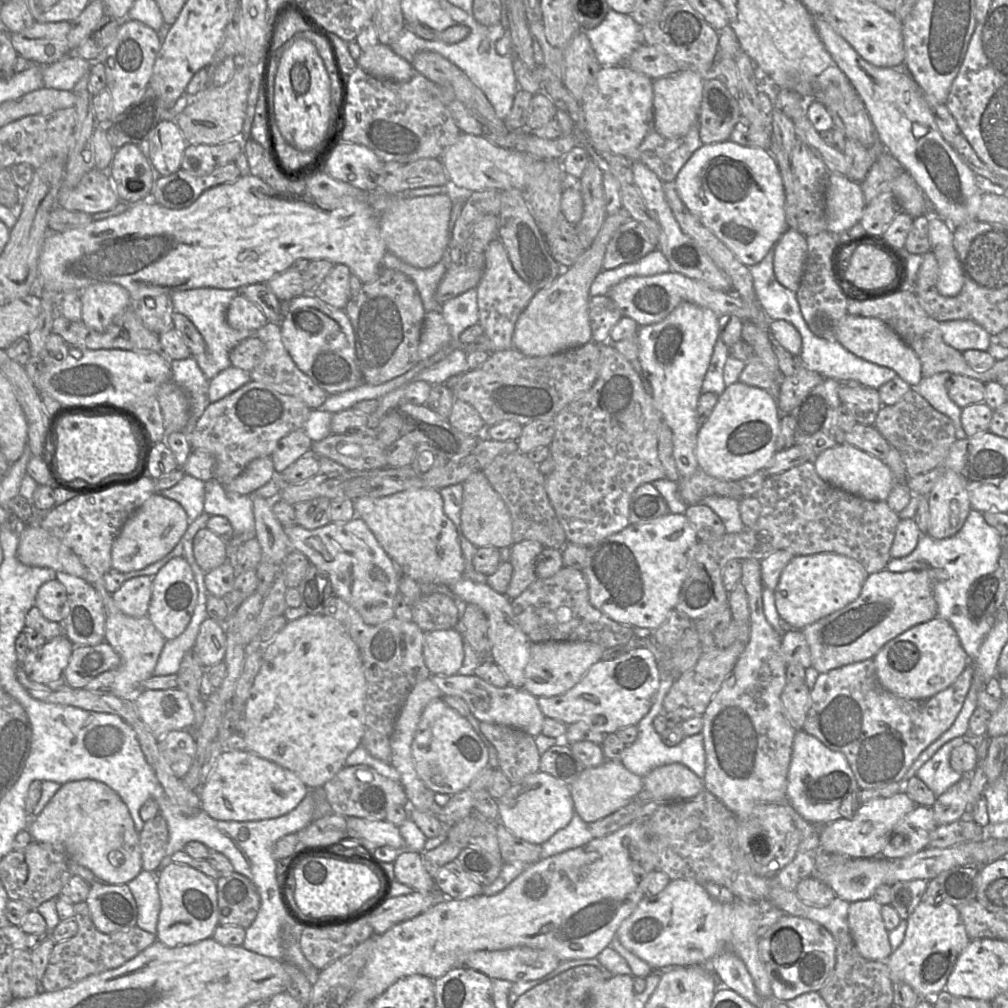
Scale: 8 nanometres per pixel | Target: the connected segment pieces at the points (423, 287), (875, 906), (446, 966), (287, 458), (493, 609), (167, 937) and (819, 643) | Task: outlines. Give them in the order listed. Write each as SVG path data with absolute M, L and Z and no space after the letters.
M449 250L441 260L428 268L413 267L387 251L382 259L384 268L400 271L410 277L415 283L425 312L440 310L440 304L435 299L438 285L449 268Z
M874 899L849 903L848 925L859 954L871 961L886 961L892 952L881 904Z
M630 823L612 834L601 838L593 838L589 843L580 847L564 851L548 858L539 859L527 865L527 868L516 879L496 895L486 896L481 894L463 900L443 898L440 902L416 917L394 925L381 935L375 935L375 946L366 965L361 971L353 991L359 993L370 1003L401 978L418 974L436 980L453 968L462 966L466 959L466 955L479 950L495 951L518 946L527 946L535 949L548 950L561 962L595 958L604 948L610 946L621 923L633 913L640 901L646 896L646 878L653 870L655 870L654 855L651 853L646 841L643 823Z
M297 429L281 438L271 454L276 474L281 473L300 457L310 453L313 441L303 429Z
M465 576L448 587L465 604L476 604L483 610L488 620L490 658L502 669L511 686L524 689L524 671L529 661L532 642L516 621L511 599L495 591L487 583L474 582Z
M164 862L157 883L160 913L156 939L168 948L191 945L212 938L218 923L216 881L186 865Z
M886 569L869 574L859 597L845 607L804 627L811 666L820 674L874 658L890 640L906 630L938 617L932 580L926 570L898 573Z

